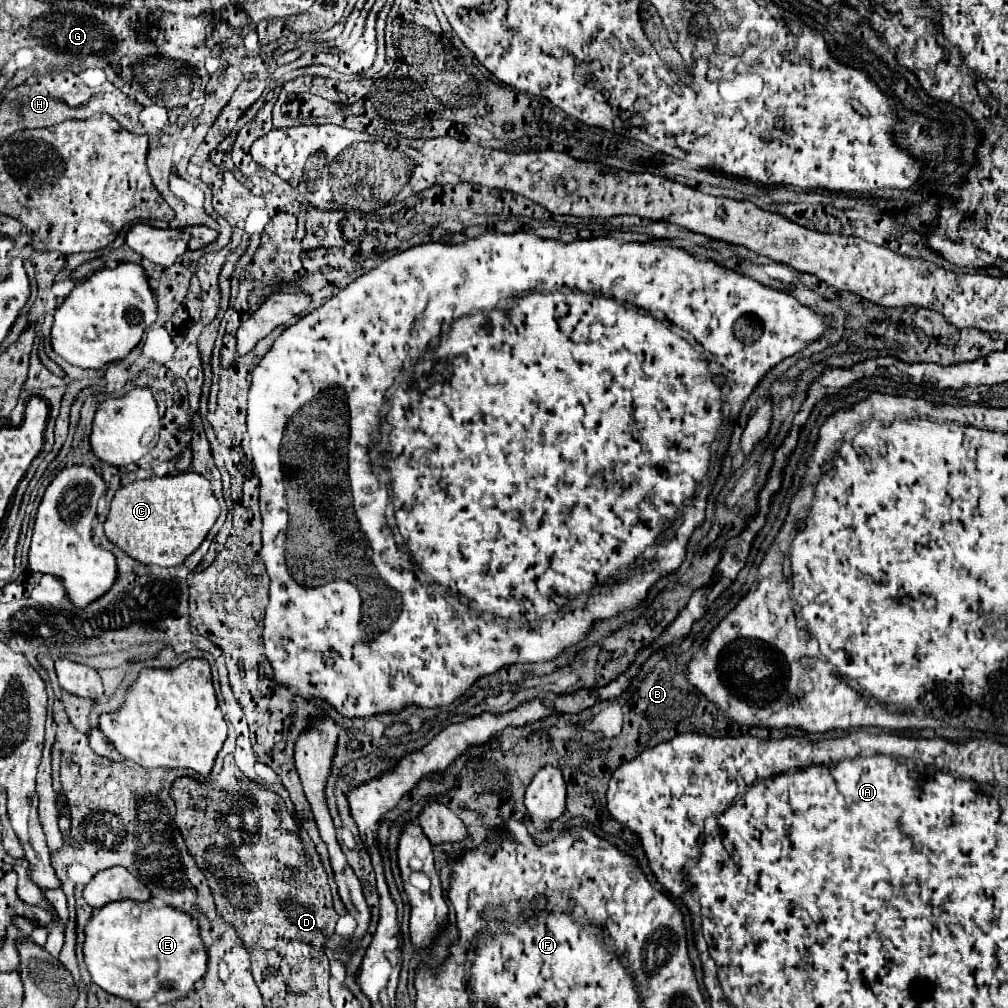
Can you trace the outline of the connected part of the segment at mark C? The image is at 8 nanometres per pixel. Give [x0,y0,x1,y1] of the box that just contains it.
[104,472,218,566]

